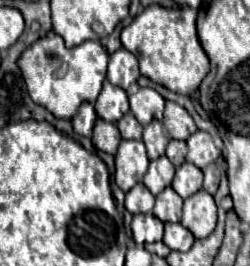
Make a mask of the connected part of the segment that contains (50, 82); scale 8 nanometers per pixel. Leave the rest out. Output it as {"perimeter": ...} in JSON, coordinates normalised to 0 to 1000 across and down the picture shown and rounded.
{"perimeter":[[[212,117],[116,169],[68,229],[124,372],[244,447],[284,447],[332,380],[380,387],[428,282],[428,237],[436,199],[396,154],[340,154],[268,184],[252,139]]]}

